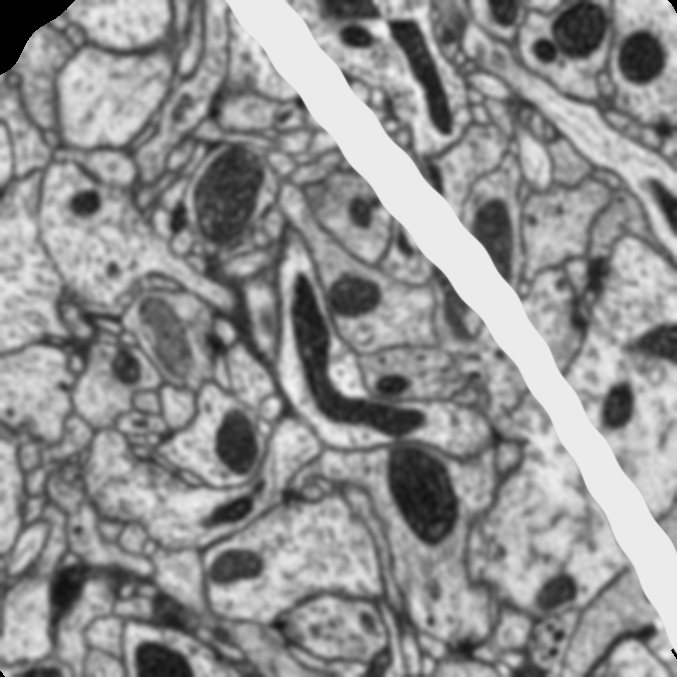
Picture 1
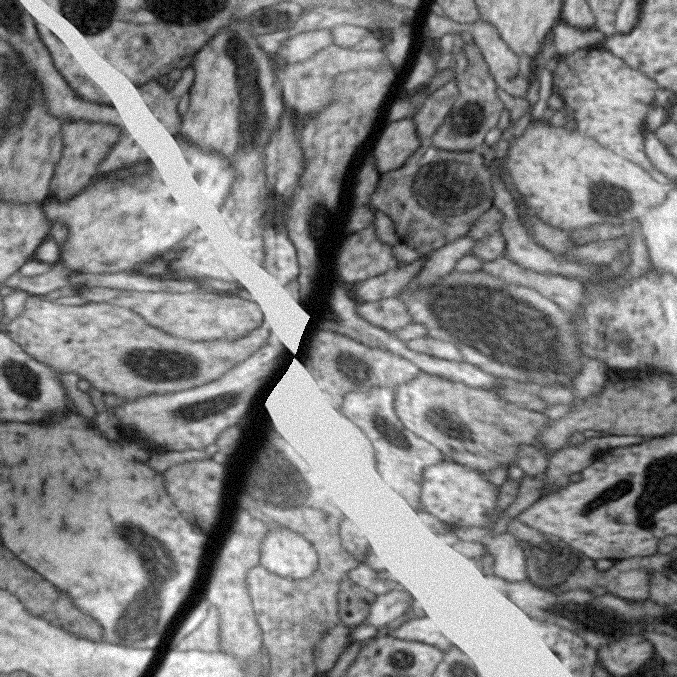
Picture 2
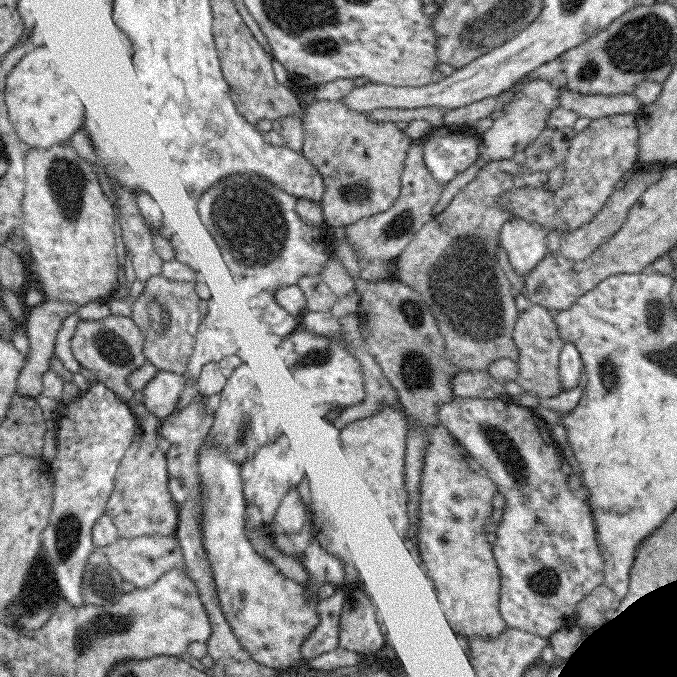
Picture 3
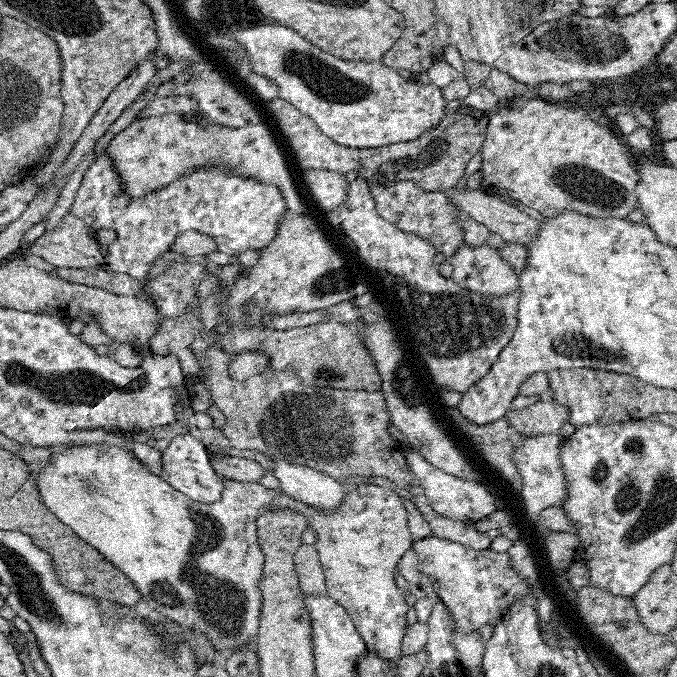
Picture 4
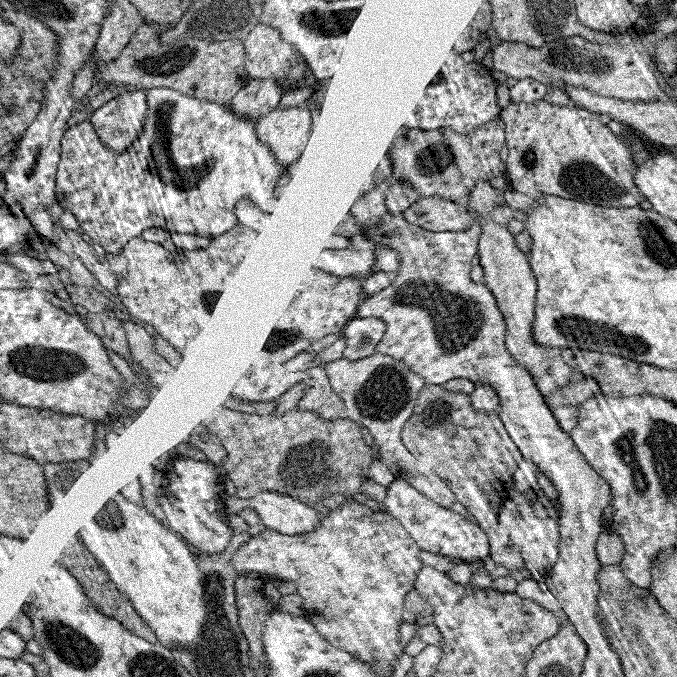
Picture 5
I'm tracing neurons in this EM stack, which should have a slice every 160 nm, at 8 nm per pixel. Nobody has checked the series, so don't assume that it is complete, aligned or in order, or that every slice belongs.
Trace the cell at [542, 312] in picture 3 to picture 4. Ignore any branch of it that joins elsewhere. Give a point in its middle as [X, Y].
[237, 468]

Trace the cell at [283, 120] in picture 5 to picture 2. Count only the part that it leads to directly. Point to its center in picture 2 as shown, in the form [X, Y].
[396, 144]

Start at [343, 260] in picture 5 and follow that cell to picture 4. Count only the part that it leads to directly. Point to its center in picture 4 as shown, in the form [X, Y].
[155, 153]

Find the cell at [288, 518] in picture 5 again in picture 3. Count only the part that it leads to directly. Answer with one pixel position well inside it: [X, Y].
[524, 242]

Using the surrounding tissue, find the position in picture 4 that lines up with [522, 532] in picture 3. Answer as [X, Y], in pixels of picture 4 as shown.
[67, 369]

